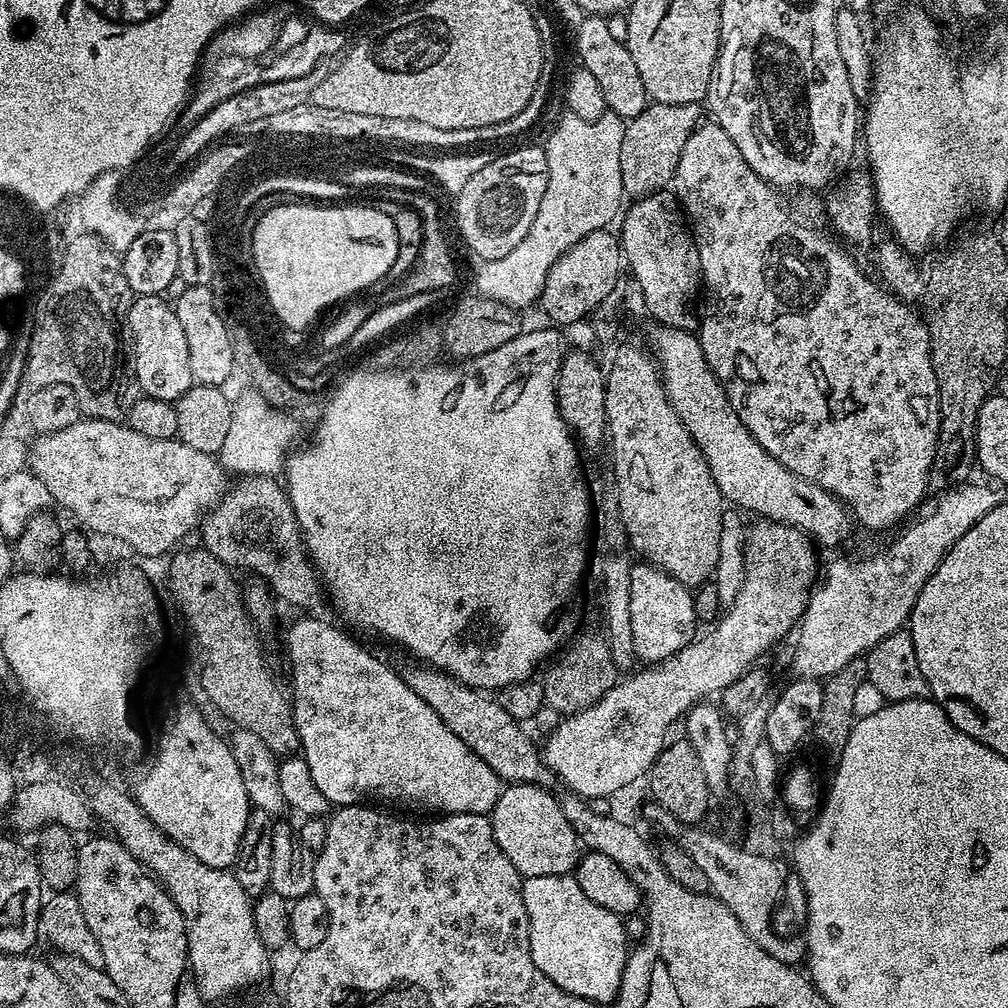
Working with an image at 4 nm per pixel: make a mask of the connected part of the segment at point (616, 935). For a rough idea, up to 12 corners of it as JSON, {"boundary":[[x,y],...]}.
{"boundary":[[572,874],[527,877],[534,966],[611,1005],[630,951],[623,919]]}

